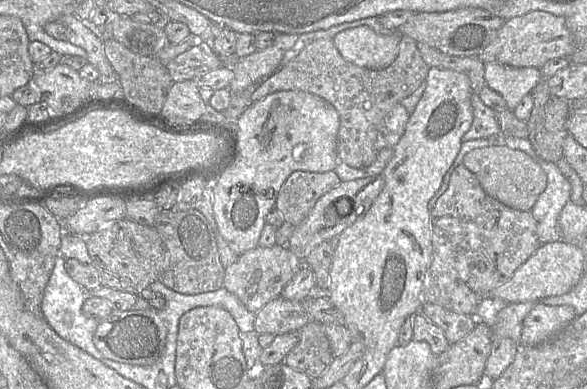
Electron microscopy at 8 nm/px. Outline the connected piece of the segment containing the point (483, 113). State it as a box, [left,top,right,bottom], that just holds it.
[462,94,500,142]

